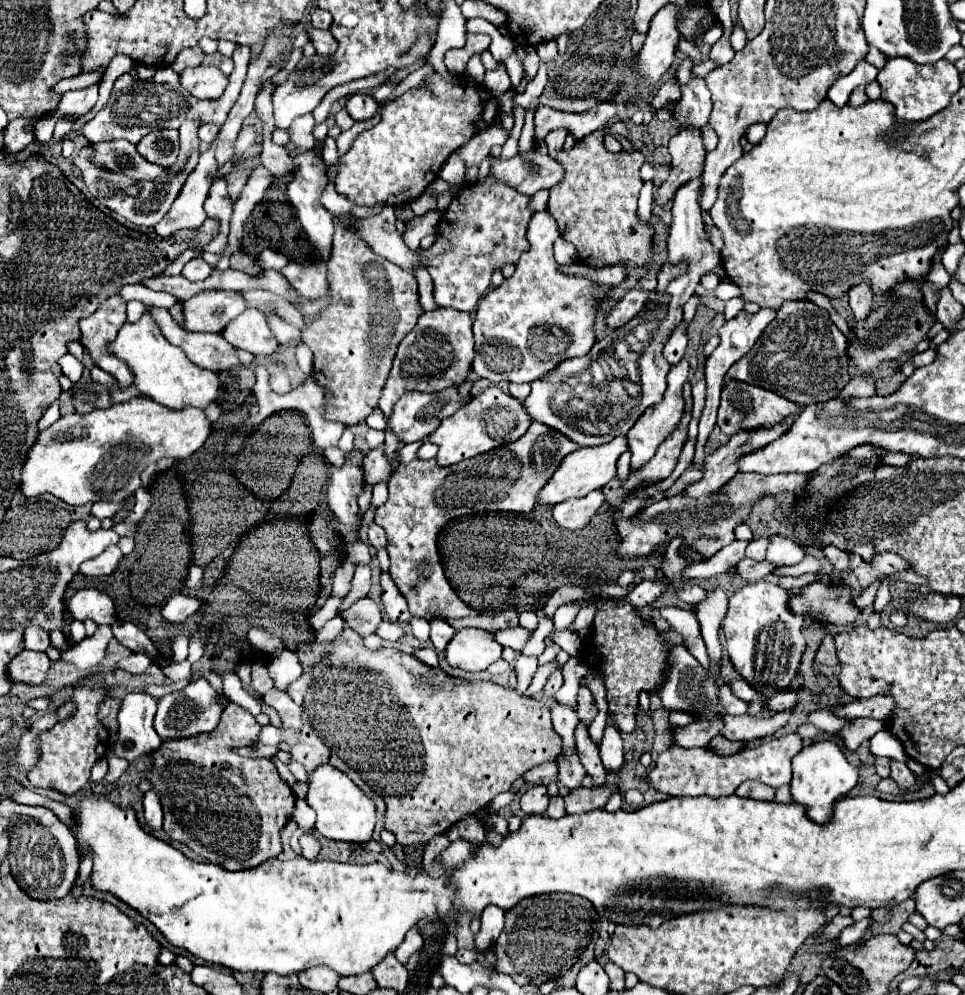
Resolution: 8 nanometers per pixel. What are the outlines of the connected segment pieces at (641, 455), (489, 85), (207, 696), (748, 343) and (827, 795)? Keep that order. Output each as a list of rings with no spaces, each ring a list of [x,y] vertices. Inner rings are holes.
[[[679,361],[677,365],[671,367],[669,371],[669,379],[667,379],[667,391],[663,401],[659,401],[657,405],[649,407],[639,421],[629,429],[627,439],[629,439],[629,449],[631,449],[631,471],[641,469],[641,465],[645,465],[645,461],[649,461],[653,457],[653,453],[657,451],[657,445],[661,445],[661,441],[665,441],[675,429],[677,423],[681,421],[683,415],[683,397],[681,397],[681,387],[687,381],[687,373],[689,373],[689,365],[687,361]]]
[[[497,67],[493,71],[487,71],[485,79],[483,79],[483,85],[489,93],[503,95],[511,87],[511,81],[509,81],[509,75],[507,75],[505,67]]]
[[[199,679],[195,683],[189,683],[185,689],[167,693],[165,697],[159,699],[155,713],[155,731],[161,737],[161,741],[173,741],[173,739],[185,739],[185,737],[209,733],[213,727],[217,727],[221,711],[223,711],[223,703],[217,697],[215,689],[211,689],[207,679]]]
[[[759,311],[757,315],[747,315],[747,313],[739,313],[739,317],[727,321],[721,329],[719,329],[719,347],[711,353],[711,357],[707,359],[705,363],[705,381],[707,381],[707,399],[705,399],[705,409],[701,413],[701,419],[699,419],[699,437],[697,437],[697,449],[699,455],[705,455],[705,443],[707,443],[707,437],[709,433],[713,431],[715,427],[715,419],[717,419],[717,407],[719,407],[719,395],[721,395],[721,383],[723,383],[723,375],[727,373],[727,369],[737,361],[741,359],[753,345],[755,341],[759,339],[759,335],[763,333],[763,329],[767,327],[767,323],[771,319],[767,319],[767,315],[763,315],[765,311]]]
[[[821,741],[821,743],[813,743],[809,747],[803,747],[793,757],[791,795],[793,795],[795,803],[805,807],[811,821],[825,825],[833,819],[835,803],[857,785],[857,779],[859,779],[859,767],[849,765],[845,755],[833,741]]]

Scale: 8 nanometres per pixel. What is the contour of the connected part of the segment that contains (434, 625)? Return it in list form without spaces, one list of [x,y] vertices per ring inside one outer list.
[[[443,619],[431,621],[431,643],[435,649],[445,651],[447,643],[453,639],[453,635],[455,635],[455,629],[449,623],[445,623]]]

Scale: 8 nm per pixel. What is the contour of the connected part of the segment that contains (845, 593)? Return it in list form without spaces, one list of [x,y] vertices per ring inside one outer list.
[[[811,583],[793,593],[789,609],[803,613],[803,617],[811,617],[819,625],[847,627],[861,619],[861,611],[857,611],[851,601],[851,591],[825,583]]]

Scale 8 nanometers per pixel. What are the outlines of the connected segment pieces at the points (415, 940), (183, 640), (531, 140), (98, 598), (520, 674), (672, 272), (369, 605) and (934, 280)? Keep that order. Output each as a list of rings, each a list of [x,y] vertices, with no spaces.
[[[419,927],[409,929],[409,933],[405,935],[405,941],[403,941],[403,943],[397,947],[395,957],[397,957],[401,963],[405,963],[405,961],[407,961],[407,957],[409,957],[411,953],[415,953],[415,951],[417,951],[421,945],[423,945],[423,935],[421,935]]]
[[[175,635],[173,639],[173,661],[181,663],[187,659],[187,647],[189,647],[189,639],[187,637],[181,637],[181,635]]]
[[[533,101],[529,107],[527,107],[527,113],[525,113],[524,125],[519,137],[519,155],[525,155],[525,153],[531,153],[535,149],[535,129],[533,129],[533,117],[535,117],[535,111],[539,107],[539,101]]]
[[[81,589],[69,601],[69,613],[77,621],[93,619],[97,625],[113,625],[115,623],[115,609],[113,601],[97,591],[97,589]]]
[[[519,655],[519,659],[515,661],[513,665],[515,673],[517,673],[517,691],[523,693],[529,685],[531,685],[531,679],[537,671],[537,659],[535,657],[527,657],[527,655]]]
[[[663,265],[663,269],[661,269],[661,273],[659,273],[659,277],[657,277],[657,281],[659,281],[659,285],[657,285],[657,289],[663,289],[673,277],[677,277],[677,273],[683,273],[683,265]]]
[[[369,597],[355,601],[345,613],[341,613],[341,617],[343,617],[343,621],[345,621],[355,633],[359,633],[361,637],[373,635],[373,633],[377,631],[379,623],[383,621],[377,603],[371,601]]]
[[[941,249],[937,255],[935,255],[935,259],[933,259],[933,267],[931,267],[931,273],[927,275],[927,279],[929,279],[929,285],[937,285],[937,289],[943,289],[947,283],[949,283],[949,273],[945,271],[945,267],[941,265],[941,255],[943,255],[943,251],[945,249]]]

